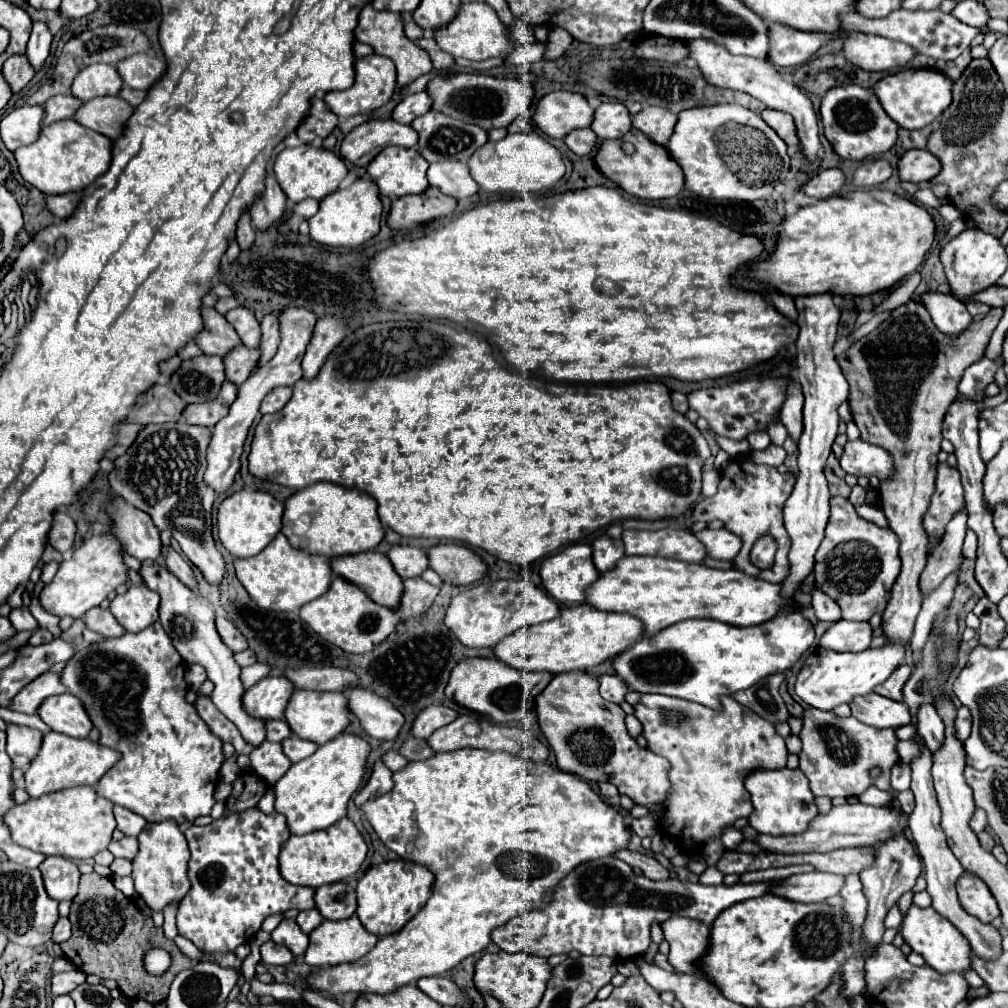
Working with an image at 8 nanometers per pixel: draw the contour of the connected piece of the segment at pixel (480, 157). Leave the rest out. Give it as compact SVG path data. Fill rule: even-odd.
M518 132L508 134L504 140L486 142L468 160L472 178L480 184L484 192L516 192L534 194L552 188L566 172L560 152L550 146L538 132Z

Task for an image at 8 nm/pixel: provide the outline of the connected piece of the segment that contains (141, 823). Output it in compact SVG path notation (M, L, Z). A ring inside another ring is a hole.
M114 806L114 818L118 822L118 830L122 830L126 836L138 836L140 830L146 826L144 818L140 818L138 814L134 814L122 806Z

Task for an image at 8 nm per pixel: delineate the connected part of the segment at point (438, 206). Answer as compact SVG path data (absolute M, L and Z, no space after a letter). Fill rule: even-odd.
M428 188L424 194L394 200L390 214L386 216L386 224L392 230L410 230L416 224L448 216L454 212L454 208L454 198L440 194L440 190L436 188Z

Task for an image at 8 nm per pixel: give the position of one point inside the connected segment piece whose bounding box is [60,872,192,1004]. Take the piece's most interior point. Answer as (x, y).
(110, 937)

